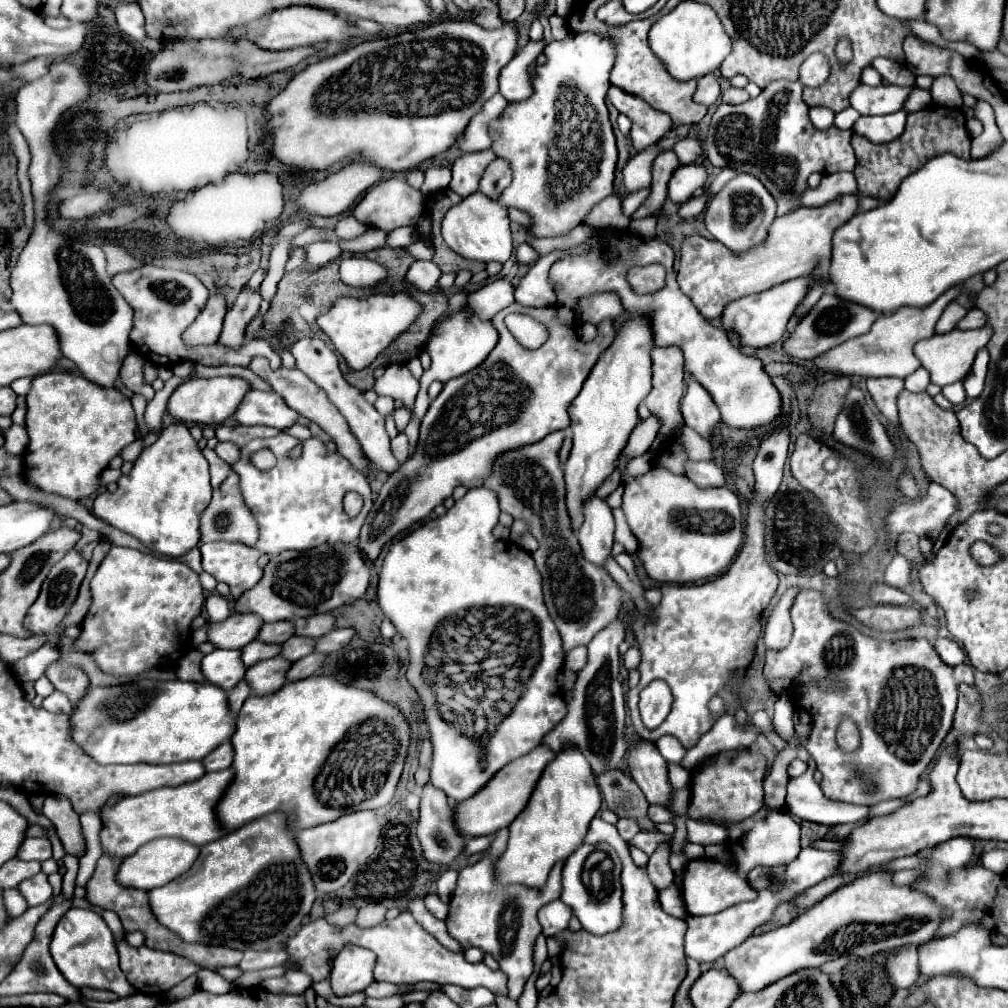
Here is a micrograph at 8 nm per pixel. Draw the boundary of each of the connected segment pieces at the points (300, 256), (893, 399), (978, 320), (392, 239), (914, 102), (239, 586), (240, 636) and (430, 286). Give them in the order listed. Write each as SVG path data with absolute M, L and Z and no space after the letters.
M301 248L297 250L297 252L293 252L291 254L291 258L287 260L287 264L285 264L285 274L289 274L289 272L293 272L293 268L297 268L297 270L301 270L303 268L303 264L305 264L305 250L301 252Z
M867 378L867 390L871 394L871 398L875 400L877 408L881 410L881 414L885 414L891 422L889 432L893 434L899 422L897 418L897 396L903 390L903 380L901 378Z
M977 306L975 308L971 308L969 310L969 314L959 322L959 326L957 328L961 328L961 330L969 330L969 328L981 328L981 326L985 326L985 312L981 312Z
M413 226L399 227L387 234L387 246L411 246L417 240L417 232Z
M914 87L913 92L904 104L904 109L908 113L916 112L926 108L932 102L930 91Z
M209 542L201 544L203 570L209 572L219 582L225 582L231 588L233 598L239 598L245 590L253 588L263 570L257 566L261 554L255 548L233 542Z
M235 612L221 624L209 628L209 642L217 648L243 648L257 638L263 620L257 614Z
M417 260L407 272L407 282L413 284L419 292L437 292L439 276L441 276L441 270L437 268L437 264L427 260Z

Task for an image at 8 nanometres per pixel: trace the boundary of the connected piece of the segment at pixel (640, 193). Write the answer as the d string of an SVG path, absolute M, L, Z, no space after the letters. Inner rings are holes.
M643 188L643 190L637 190L637 192L627 194L625 200L623 200L623 214L625 216L631 216L647 200L649 192L651 192L651 188Z

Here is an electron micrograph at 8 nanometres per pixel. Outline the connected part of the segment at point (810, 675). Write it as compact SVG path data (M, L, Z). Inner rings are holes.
M801 590L795 596L795 602L791 606L791 622L793 622L793 638L791 642L781 650L767 650L765 654L765 666L763 676L767 680L773 678L787 678L791 680L793 690L793 702L797 710L807 710L812 718L812 730L807 740L799 740L797 736L787 742L787 748L777 754L773 766L770 767L769 776L764 779L764 801L768 807L783 810L786 806L787 766L791 760L797 758L797 750L805 748L809 756L815 760L816 768L823 774L821 778L821 790L829 800L841 800L851 804L863 804L873 806L881 800L891 798L905 798L917 790L921 772L929 766L935 752L939 750L943 738L947 736L953 714L955 714L958 702L958 687L961 683L974 685L973 668L969 664L959 664L950 667L945 664L937 654L933 646L927 640L897 640L897 642L879 642L873 640L853 626L839 622L829 616L825 610L825 600L821 592L815 590ZM829 678L831 682L841 682L841 690L821 690L817 688L819 680ZM841 716L849 716L849 720L855 720L857 728L861 728L861 748L857 752L845 754L839 750L835 742L837 724L841 722ZM867 786L875 786L873 792L867 792Z

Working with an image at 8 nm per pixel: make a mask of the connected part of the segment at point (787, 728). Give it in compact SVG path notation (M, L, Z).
M781 694L779 700L775 702L775 716L773 716L773 724L777 726L777 730L781 732L783 740L789 740L793 736L793 712L795 706L791 702L791 698L787 694Z

